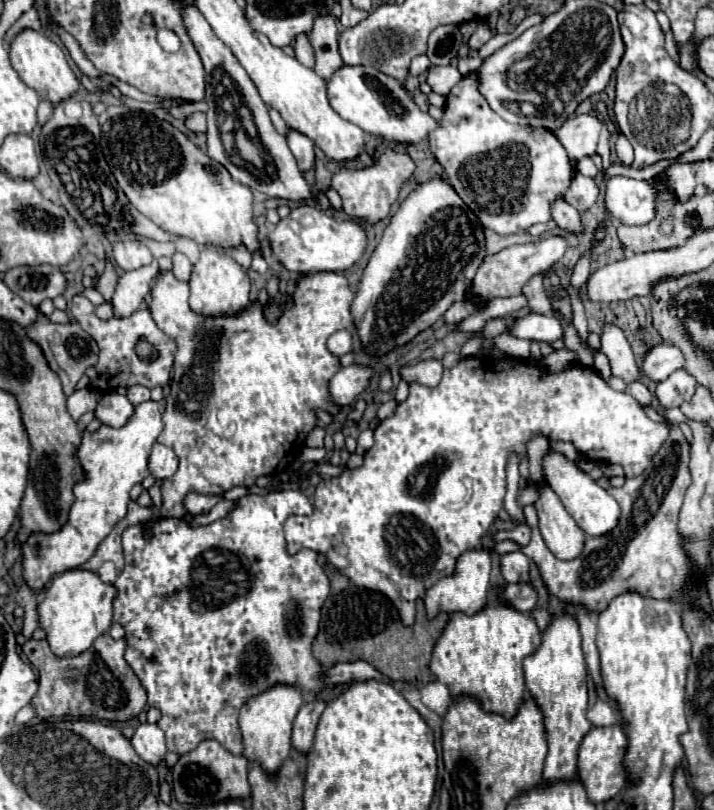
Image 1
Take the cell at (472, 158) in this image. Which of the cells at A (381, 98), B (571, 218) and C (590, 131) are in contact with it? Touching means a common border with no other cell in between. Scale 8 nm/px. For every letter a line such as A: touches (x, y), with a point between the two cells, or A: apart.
A: touches (432, 129)
B: touches (552, 205)
C: touches (564, 148)

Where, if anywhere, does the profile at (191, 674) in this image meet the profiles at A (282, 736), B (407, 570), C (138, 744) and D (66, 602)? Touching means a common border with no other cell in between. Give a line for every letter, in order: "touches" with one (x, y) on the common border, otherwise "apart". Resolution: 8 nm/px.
A: touches (254, 697)
B: touches (285, 538)
C: touches (164, 736)
D: touches (112, 603)

